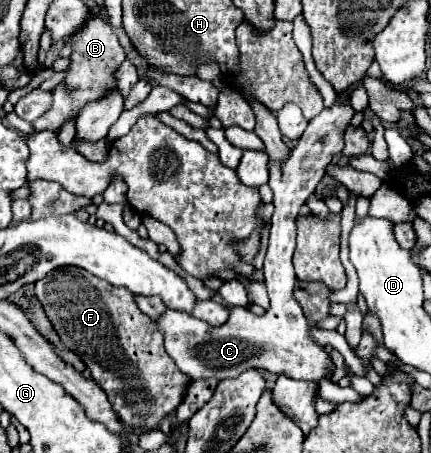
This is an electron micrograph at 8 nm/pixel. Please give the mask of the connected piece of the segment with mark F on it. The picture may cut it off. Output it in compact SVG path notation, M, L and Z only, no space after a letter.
M64 266L52 270L42 280L38 280L34 284L34 294L44 306L44 312L52 322L54 330L58 332L62 344L86 364L86 368L92 374L92 380L106 392L114 412L120 416L124 424L146 426L152 430L164 416L178 408L190 378L174 366L172 358L164 350L164 334L160 334L156 322L152 322L136 306L134 294L128 288L112 286L76 266Z

